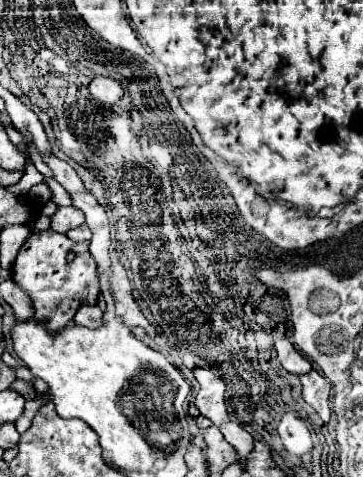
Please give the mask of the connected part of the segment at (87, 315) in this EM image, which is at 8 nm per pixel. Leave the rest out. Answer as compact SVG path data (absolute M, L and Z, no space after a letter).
M82 305L74 315L74 323L90 329L98 329L102 325L102 309L98 305Z

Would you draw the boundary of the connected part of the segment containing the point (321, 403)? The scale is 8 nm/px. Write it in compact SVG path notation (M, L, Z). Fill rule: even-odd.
M310 371L306 375L300 375L302 381L302 395L304 401L314 407L314 411L320 415L324 423L330 419L330 383L326 377L322 377L318 371Z

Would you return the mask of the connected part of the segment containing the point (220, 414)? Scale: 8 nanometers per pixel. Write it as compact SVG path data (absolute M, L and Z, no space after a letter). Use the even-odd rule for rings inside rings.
M202 367L194 369L194 377L200 383L200 389L194 397L194 405L214 425L220 425L220 421L224 423L228 419L228 411L224 405L224 389L226 389L224 381L216 377L212 371Z

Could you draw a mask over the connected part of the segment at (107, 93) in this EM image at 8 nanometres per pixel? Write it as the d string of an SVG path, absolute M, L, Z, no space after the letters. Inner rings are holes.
M94 77L88 89L92 97L104 105L114 105L118 99L122 99L122 85L112 77Z

